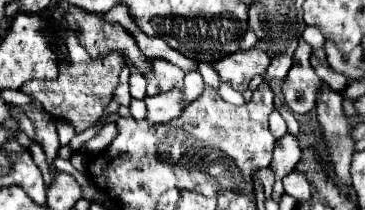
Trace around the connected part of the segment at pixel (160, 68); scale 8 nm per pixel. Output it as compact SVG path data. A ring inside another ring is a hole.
M161 58L151 60L151 68L141 74L147 80L147 96L155 96L171 88L183 88L183 70Z

